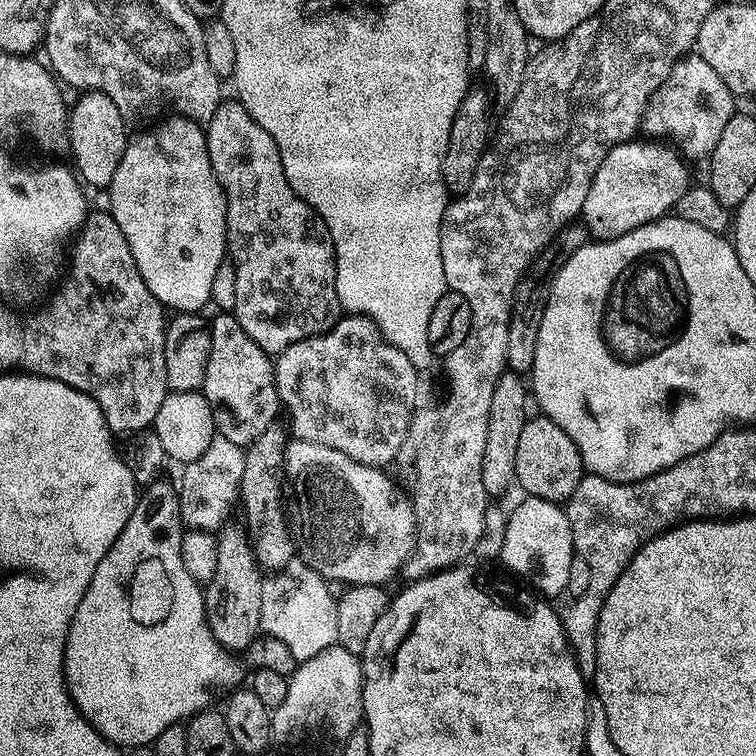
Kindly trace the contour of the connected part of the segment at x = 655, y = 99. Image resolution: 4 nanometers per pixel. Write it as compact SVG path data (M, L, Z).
M689 54L673 66L666 82L662 82L659 90L648 100L642 128L652 138L672 136L671 143L685 157L708 158L718 144L726 122L737 115L736 104L737 97L732 95L732 91L718 78L718 74L714 74L707 62L699 54Z

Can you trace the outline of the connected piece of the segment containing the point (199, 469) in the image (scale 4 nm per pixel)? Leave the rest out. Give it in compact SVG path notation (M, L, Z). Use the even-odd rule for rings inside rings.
M217 433L206 454L183 467L177 502L180 519L193 531L219 531L229 521L233 506L239 501L242 473L245 470L245 449Z

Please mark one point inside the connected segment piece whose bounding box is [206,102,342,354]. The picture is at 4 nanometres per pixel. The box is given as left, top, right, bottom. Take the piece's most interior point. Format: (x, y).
(285, 262)

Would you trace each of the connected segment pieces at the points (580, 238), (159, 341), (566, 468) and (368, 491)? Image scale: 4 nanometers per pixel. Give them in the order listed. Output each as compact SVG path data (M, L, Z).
M573 222L566 227L544 248L533 260L532 265L520 279L520 285L512 299L512 317L510 318L510 334L506 338L506 365L511 371L521 374L531 373L534 358L538 350L538 330L542 326L542 314L548 305L550 290L558 270L570 262L570 258L582 246L590 242L590 233L583 223Z
M150 314L146 318L146 326L144 326L144 320L134 320L136 326L124 326L126 328L126 340L128 340L128 334L130 334L130 340L128 344L132 346L130 348L130 354L128 350L124 352L124 358L128 358L130 362L130 378L124 378L122 382L120 380L114 380L112 384L106 382L96 382L94 380L94 392L89 397L96 405L102 410L102 414L106 418L109 430L114 434L120 434L120 432L128 432L127 434L139 434L145 430L151 429L156 422L156 415L162 410L162 404L164 399L168 396L170 391L168 386L168 379L166 378L166 350L164 349L164 343L166 342L166 334L164 333L166 327L166 318L158 318L158 314Z
M543 414L525 419L518 442L515 483L521 484L528 496L566 502L572 497L574 490L578 490L585 475L584 458L578 446L570 438L570 434L566 434L566 430L558 426L558 422Z
M295 438L287 441L284 449L283 471L288 471L288 484L292 487L292 500L296 505L291 505L290 520L294 525L294 540L298 545L299 555L305 564L313 571L317 572L325 580L334 583L346 582L345 585L353 584L378 584L383 585L384 580L388 580L392 575L399 573L404 567L404 561L412 555L414 551L414 541L416 539L416 519L412 513L412 502L407 495L399 496L396 488L392 485L392 480L387 476L384 470L379 467L365 465L362 462L356 462L354 458L350 458L346 454L342 454L342 450L334 450L330 446L322 446L314 442L306 442Z

